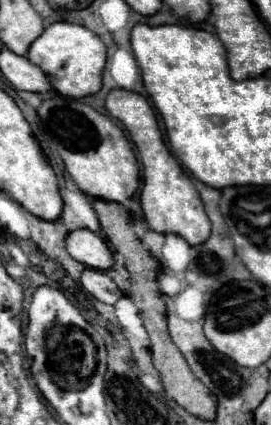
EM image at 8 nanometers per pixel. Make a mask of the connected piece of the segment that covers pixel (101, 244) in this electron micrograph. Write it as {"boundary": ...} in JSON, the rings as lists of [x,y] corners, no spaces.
{"boundary":[[[75,229],[65,237],[67,243],[67,251],[73,259],[77,259],[79,263],[91,267],[91,269],[107,269],[113,265],[115,257],[113,251],[109,249],[107,241],[91,231],[91,229]]]}

